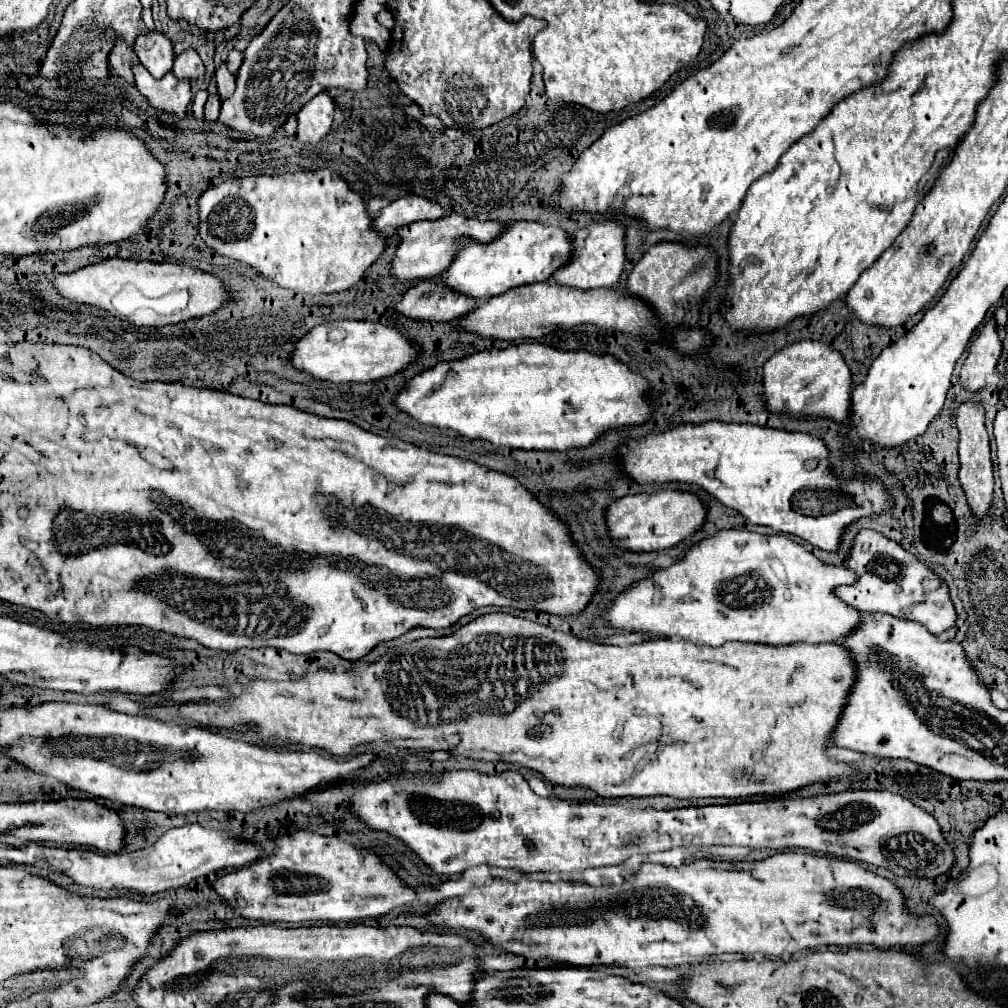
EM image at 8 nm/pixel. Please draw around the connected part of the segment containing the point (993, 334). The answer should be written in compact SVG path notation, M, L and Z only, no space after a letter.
M989 319L969 347L969 355L961 369L961 385L969 391L985 387L989 371L995 369L1001 355L1001 339L997 335L997 321Z

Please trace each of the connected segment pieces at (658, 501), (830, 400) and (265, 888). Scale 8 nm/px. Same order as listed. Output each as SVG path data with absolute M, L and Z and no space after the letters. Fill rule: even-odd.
M657 489L655 493L627 495L607 509L607 525L613 541L631 551L659 551L679 545L695 535L707 521L707 505L693 491Z
M799 341L777 351L763 367L763 387L767 409L773 413L801 413L829 417L841 423L851 415L851 371L841 353L821 341Z
M295 831L293 835L277 837L275 845L275 855L263 857L235 873L227 873L213 885L245 919L261 923L349 923L383 917L391 909L413 901L413 887L399 879L373 851L311 831Z

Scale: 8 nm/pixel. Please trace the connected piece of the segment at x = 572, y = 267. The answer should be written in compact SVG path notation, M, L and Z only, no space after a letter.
M617 219L593 221L591 225L575 231L573 235L573 259L569 265L557 269L553 281L559 285L575 285L577 289L613 287L623 271L625 263L625 225Z

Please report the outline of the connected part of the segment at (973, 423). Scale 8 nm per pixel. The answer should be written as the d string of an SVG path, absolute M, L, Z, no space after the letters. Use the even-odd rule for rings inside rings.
M963 403L957 409L957 429L961 433L959 439L959 481L967 495L967 501L977 517L987 515L991 495L993 495L993 463L991 463L991 449L989 449L989 435L985 431L985 407L983 403Z

